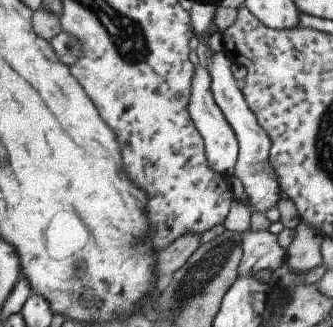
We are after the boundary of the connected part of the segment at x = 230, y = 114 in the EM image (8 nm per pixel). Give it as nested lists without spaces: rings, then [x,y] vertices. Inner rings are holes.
[[[202,48],[203,64],[211,79],[211,92],[218,108],[226,121],[232,126],[239,143],[239,156],[235,167],[235,176],[242,180],[247,194],[247,203],[252,212],[266,213],[270,202],[281,199],[275,173],[269,164],[271,141],[267,133],[257,124],[255,115],[244,101],[237,80],[232,74],[233,63],[224,54],[224,51],[214,51]]]

